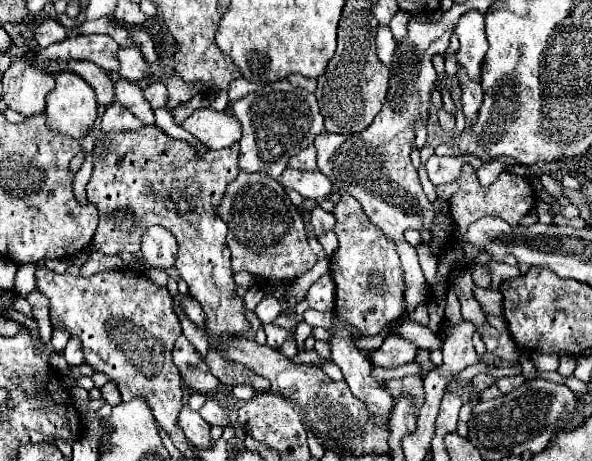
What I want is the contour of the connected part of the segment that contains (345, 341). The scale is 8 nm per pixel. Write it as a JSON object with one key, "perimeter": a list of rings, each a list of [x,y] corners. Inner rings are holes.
{"perimeter":[[[337,327],[337,329],[333,329],[331,333],[333,333],[333,339],[331,339],[331,361],[333,361],[335,365],[339,365],[339,369],[343,371],[343,377],[345,377],[345,381],[349,383],[351,393],[367,405],[367,411],[369,411],[369,413],[373,413],[375,417],[379,417],[379,419],[375,419],[375,423],[377,423],[379,427],[387,427],[387,425],[389,425],[389,415],[391,415],[393,403],[395,403],[393,397],[391,397],[391,393],[383,387],[383,381],[377,381],[377,379],[371,375],[371,363],[369,363],[369,359],[365,359],[365,357],[359,353],[359,349],[353,345],[353,339],[351,339],[351,333],[347,331],[347,327]]]}

